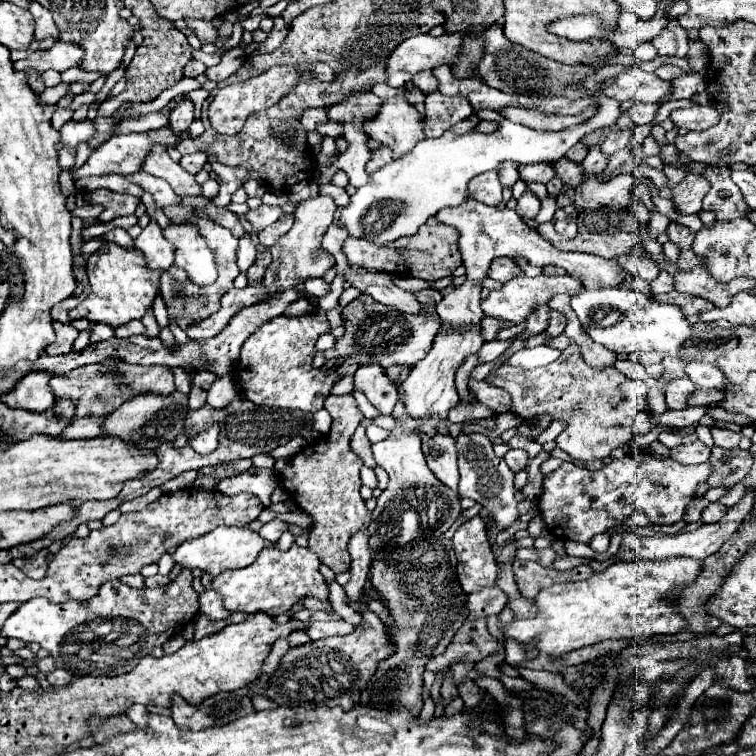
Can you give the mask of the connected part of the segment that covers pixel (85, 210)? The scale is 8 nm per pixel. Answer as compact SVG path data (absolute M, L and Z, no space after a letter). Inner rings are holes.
M83 205L83 207L75 207L71 211L71 215L75 217L81 217L83 221L89 221L89 219L97 219L97 213L101 213L101 209L97 205Z

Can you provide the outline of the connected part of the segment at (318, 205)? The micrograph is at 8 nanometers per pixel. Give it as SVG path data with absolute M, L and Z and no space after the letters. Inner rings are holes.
M317 195L297 205L293 227L271 247L273 263L267 267L263 277L263 287L267 289L269 297L281 293L287 287L295 287L297 281L305 281L309 277L323 277L331 267L335 267L335 257L327 251L321 251L321 239L333 223L335 211L337 205L329 195Z

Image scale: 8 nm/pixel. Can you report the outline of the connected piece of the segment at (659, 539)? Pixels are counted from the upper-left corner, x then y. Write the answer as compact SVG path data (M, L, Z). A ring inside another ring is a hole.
M747 491L739 499L739 503L735 503L733 507L729 507L727 513L717 523L701 525L699 529L695 529L691 533L681 533L681 535L663 535L663 533L657 533L653 537L643 537L639 551L629 551L629 549L625 549L621 545L619 551L611 559L615 563L619 563L619 561L635 561L635 559L643 559L643 561L665 561L665 559L671 559L671 557L691 557L691 559L703 561L705 557L713 555L737 531L737 527L741 525L741 519L753 509L753 499L755 499L755 491Z

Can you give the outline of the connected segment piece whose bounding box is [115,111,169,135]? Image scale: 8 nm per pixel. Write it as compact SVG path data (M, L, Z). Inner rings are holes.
M155 111L155 113L147 113L141 115L139 119L127 119L121 121L115 129L117 133L131 133L131 131L151 131L151 129L161 129L169 123L169 113L167 111Z

